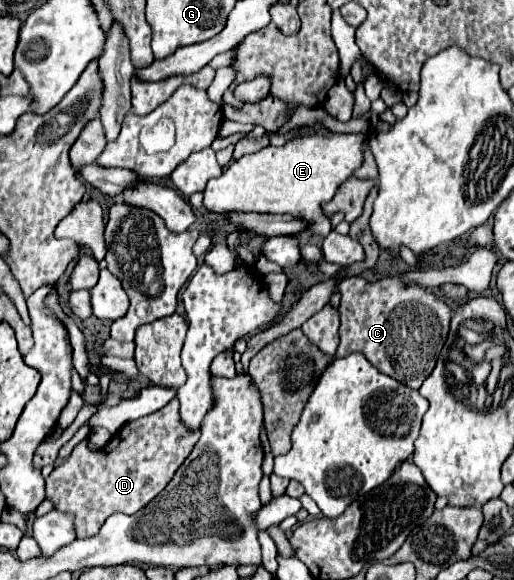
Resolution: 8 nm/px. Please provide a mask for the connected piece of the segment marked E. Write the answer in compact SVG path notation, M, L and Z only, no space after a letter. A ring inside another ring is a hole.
M316 124L300 128L302 134L282 148L268 146L260 152L246 154L234 160L220 178L212 178L204 190L204 210L212 214L226 212L268 212L268 214L292 214L308 216L308 228L312 234L328 236L332 230L330 218L324 216L320 202L332 200L338 186L352 176L362 164L362 146L366 134L332 134L324 126Z

